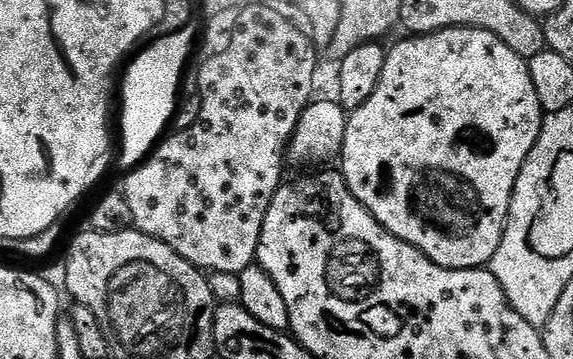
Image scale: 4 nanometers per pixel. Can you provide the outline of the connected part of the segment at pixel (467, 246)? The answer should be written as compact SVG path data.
M446 28L442 32L414 34L410 40L402 40L386 53L384 74L380 74L380 86L372 93L372 98L364 102L356 111L349 113L344 130L344 146L340 153L340 171L346 185L366 209L396 238L419 248L429 260L445 268L480 268L489 265L490 259L502 241L506 229L506 219L510 213L512 194L516 178L532 150L536 138L542 133L540 98L536 98L536 86L532 86L530 65L518 56L496 34L479 28Z

